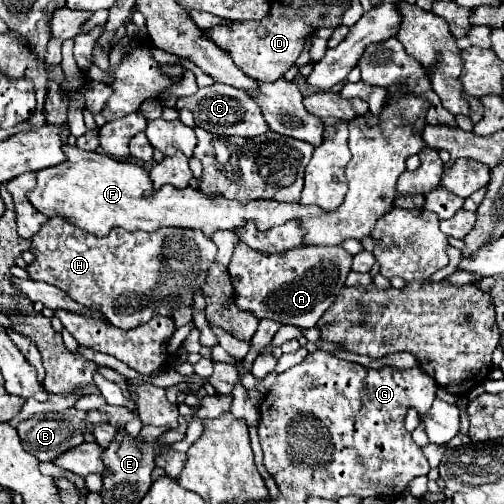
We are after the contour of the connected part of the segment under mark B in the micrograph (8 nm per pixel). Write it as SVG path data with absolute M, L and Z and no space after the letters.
M74 407L54 413L54 415L32 415L30 419L18 423L18 435L22 447L38 457L40 461L52 461L60 453L80 445L86 431L84 413Z

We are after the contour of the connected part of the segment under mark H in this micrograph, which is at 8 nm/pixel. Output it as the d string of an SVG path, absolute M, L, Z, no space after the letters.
M52 217L32 237L34 261L26 265L32 281L44 281L62 289L76 303L98 309L118 329L134 329L154 313L172 315L178 305L192 305L194 289L206 279L206 267L214 261L216 245L202 231L162 227L154 233L112 229L106 237L90 235L62 217Z

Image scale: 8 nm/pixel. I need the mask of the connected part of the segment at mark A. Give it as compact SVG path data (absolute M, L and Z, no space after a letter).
M238 243L228 265L232 277L236 305L240 311L250 311L258 321L272 319L280 325L310 329L322 313L334 303L338 291L350 273L352 255L342 247L310 247L300 245L286 253L260 253L244 243Z

